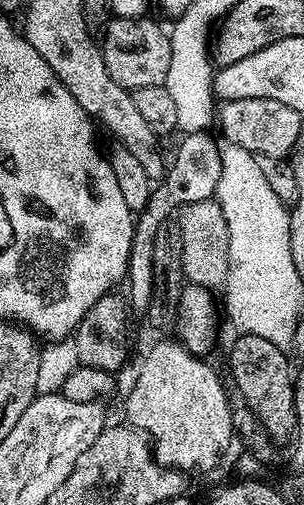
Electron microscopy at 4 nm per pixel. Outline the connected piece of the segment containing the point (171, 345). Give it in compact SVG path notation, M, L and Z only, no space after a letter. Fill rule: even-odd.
M174 338L167 339L164 343L155 343L151 347L151 352L143 359L143 368L139 371L139 376L135 379L135 384L131 387L131 392L127 395L127 419L126 422L132 427L136 427L139 431L144 431L153 440L153 450L156 459L163 464L164 467L173 467L176 471L190 473L190 471L211 471L219 463L219 458L226 453L231 447L231 435L233 439L233 428L231 425L231 409L232 400L227 400L227 391L223 388L223 383L219 380L219 375L213 368L207 364L206 358L195 355L182 343Z

